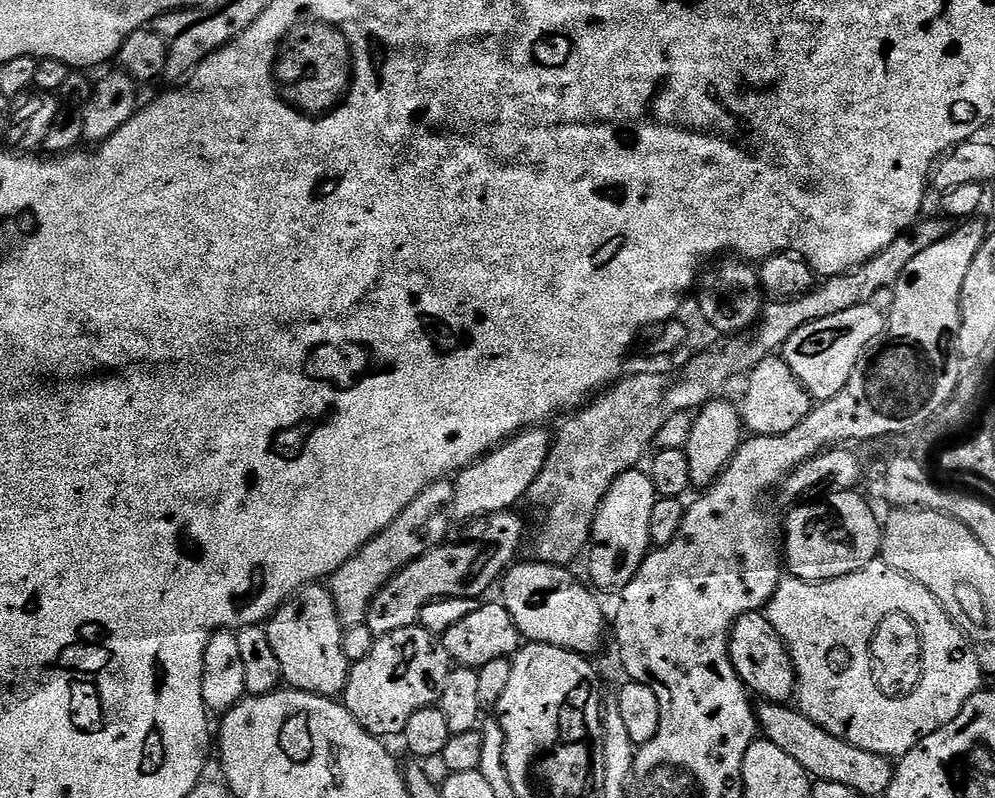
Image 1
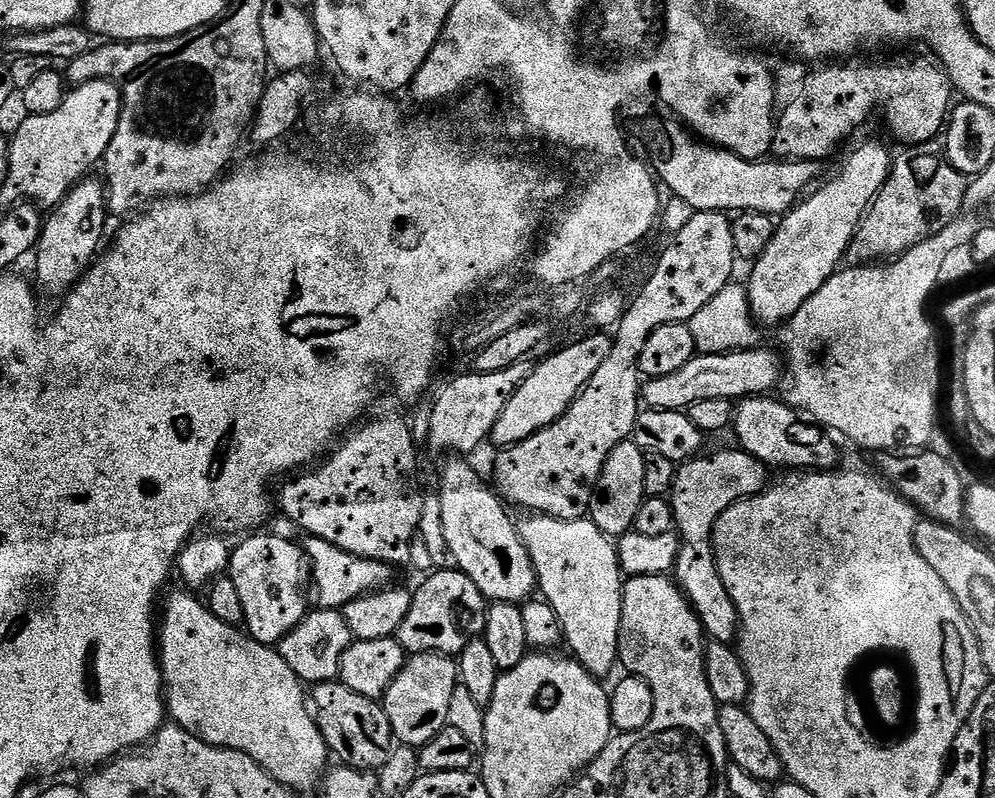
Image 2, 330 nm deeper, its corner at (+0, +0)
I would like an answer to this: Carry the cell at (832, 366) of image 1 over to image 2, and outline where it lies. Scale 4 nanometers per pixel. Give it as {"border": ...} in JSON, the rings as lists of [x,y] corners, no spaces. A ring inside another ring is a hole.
{"border":[[[763,346],[704,352],[696,354],[677,373],[649,379],[643,385],[642,400],[648,408],[671,412],[690,409],[698,402],[706,402],[706,398],[726,398],[739,402],[745,398],[771,393],[780,372],[782,376],[782,364],[780,368],[775,354]]]}

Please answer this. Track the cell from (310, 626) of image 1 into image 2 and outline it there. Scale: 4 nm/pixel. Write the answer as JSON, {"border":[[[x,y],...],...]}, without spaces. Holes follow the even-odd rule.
{"border":[[[264,534],[245,535],[248,537],[232,548],[226,575],[238,589],[244,611],[243,627],[248,635],[259,644],[276,646],[310,611],[312,568],[299,543],[284,536],[260,535]]]}

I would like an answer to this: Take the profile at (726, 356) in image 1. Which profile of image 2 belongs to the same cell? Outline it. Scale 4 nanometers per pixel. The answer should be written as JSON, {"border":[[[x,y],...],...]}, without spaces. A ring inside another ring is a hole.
{"border":[[[918,144],[895,157],[888,181],[872,201],[848,248],[847,259],[853,265],[868,266],[903,256],[914,246],[926,242],[926,238],[950,226],[952,219],[960,215],[969,181],[954,170],[947,155],[928,151],[932,151],[929,145]]]}

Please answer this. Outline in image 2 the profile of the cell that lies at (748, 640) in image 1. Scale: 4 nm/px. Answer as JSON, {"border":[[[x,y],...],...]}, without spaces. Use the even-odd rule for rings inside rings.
{"border":[[[736,446],[724,448],[721,452],[712,452],[709,456],[707,454],[694,456],[690,460],[684,461],[676,470],[674,486],[670,493],[674,518],[676,519],[675,531],[680,538],[680,553],[676,559],[674,579],[680,585],[681,592],[692,603],[692,609],[698,614],[700,625],[704,627],[705,633],[718,644],[732,644],[739,637],[740,615],[734,606],[734,598],[730,598],[730,594],[718,574],[718,562],[714,547],[716,521],[732,504],[737,504],[740,500],[746,500],[750,496],[757,496],[759,492],[765,491],[770,484],[768,475],[770,475],[770,469],[767,464],[763,464],[761,460]]]}

